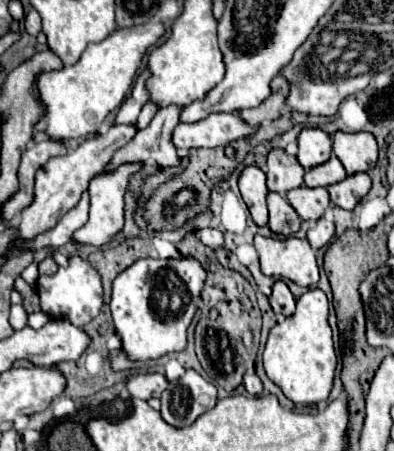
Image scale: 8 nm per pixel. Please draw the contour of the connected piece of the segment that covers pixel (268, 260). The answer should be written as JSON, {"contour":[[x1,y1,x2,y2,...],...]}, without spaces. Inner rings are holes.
{"contour":[[254,236,254,246,260,254,260,268,266,276,290,278,300,286,314,286,318,282,316,252,306,238,296,236]]}

